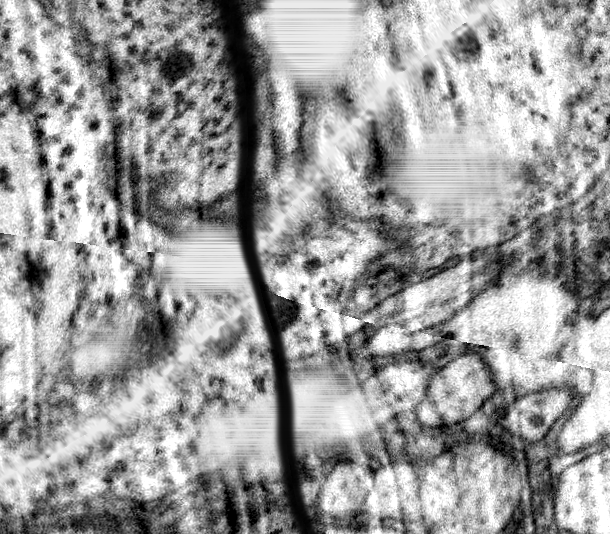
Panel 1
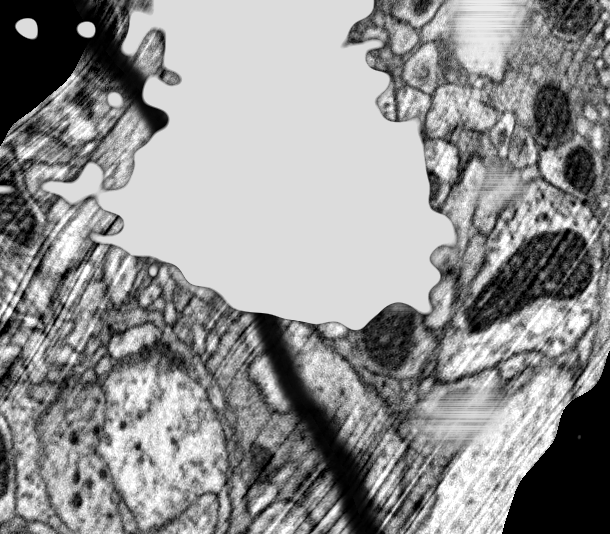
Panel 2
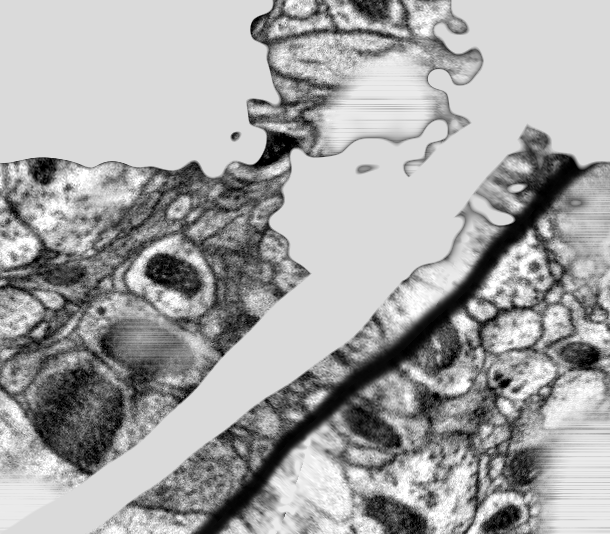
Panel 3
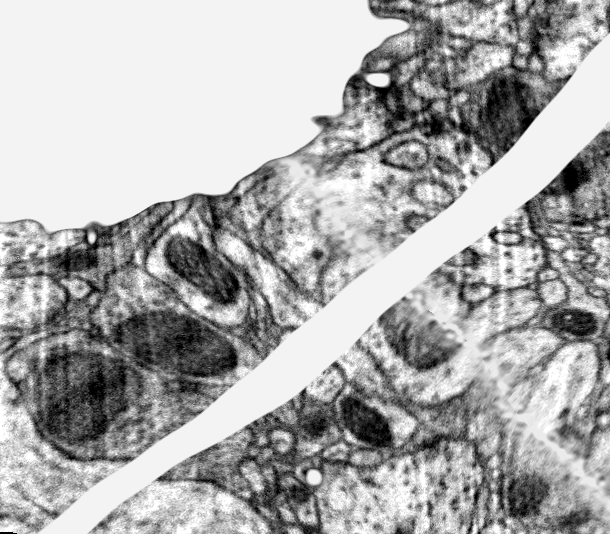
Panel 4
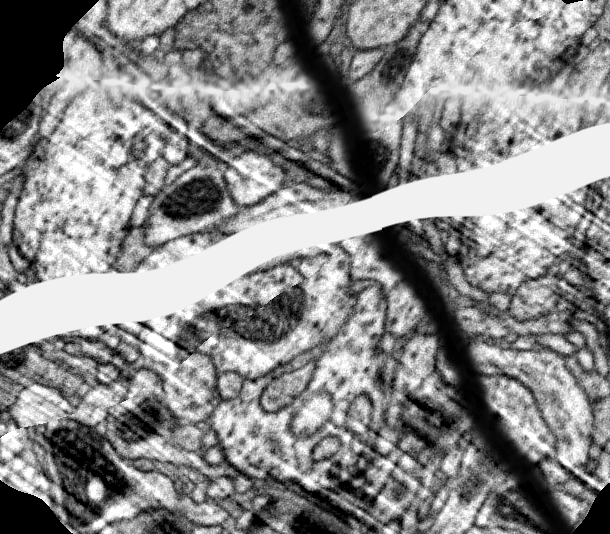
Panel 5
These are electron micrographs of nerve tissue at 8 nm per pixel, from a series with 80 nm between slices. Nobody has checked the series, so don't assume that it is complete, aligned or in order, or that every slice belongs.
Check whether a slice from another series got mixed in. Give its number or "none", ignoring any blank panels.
1

